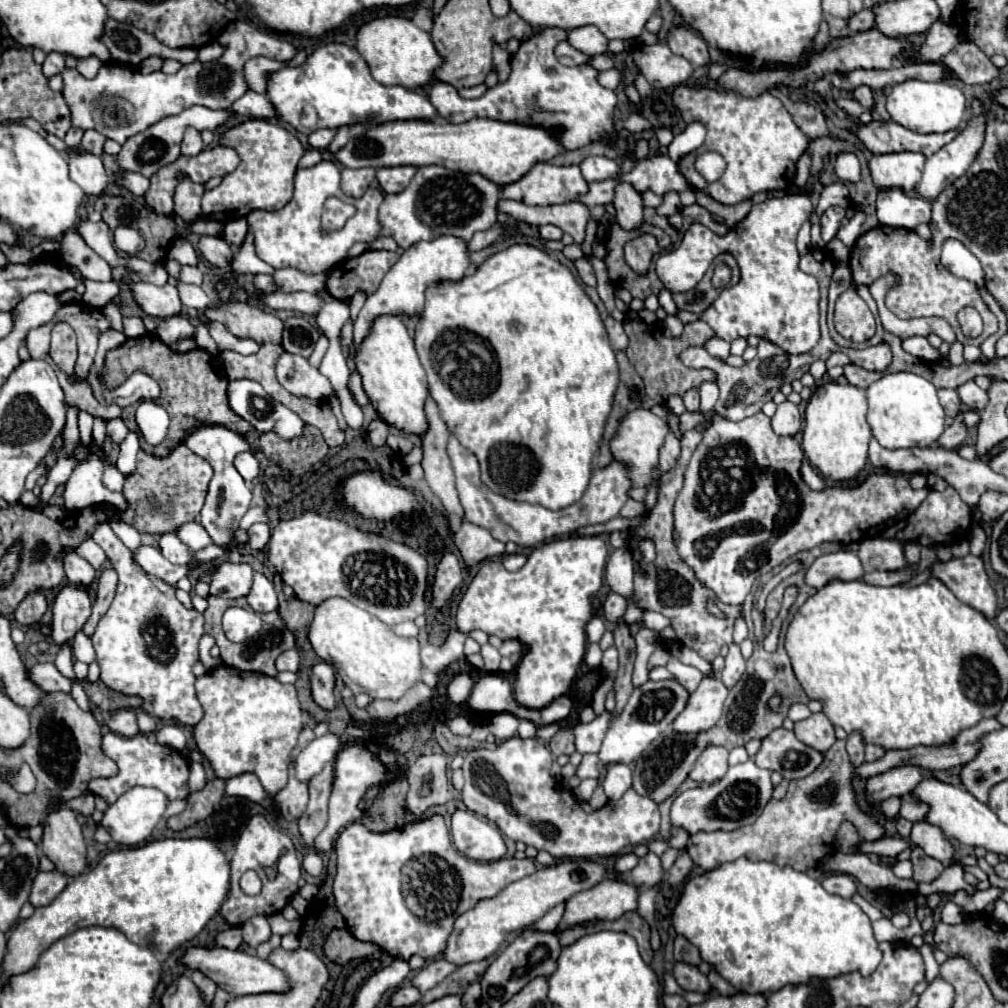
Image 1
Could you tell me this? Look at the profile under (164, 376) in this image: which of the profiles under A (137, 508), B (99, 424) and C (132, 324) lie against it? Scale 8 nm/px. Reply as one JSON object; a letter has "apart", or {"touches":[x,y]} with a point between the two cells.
{"A":{"touches":[161,456]},"B":"apart","C":{"touches":[138,336]}}

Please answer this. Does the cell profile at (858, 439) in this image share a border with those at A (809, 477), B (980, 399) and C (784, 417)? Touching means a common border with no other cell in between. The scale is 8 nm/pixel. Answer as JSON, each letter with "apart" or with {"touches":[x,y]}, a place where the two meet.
{"A":{"touches":[816,469]},"B":"apart","C":{"touches":[802,422]}}

